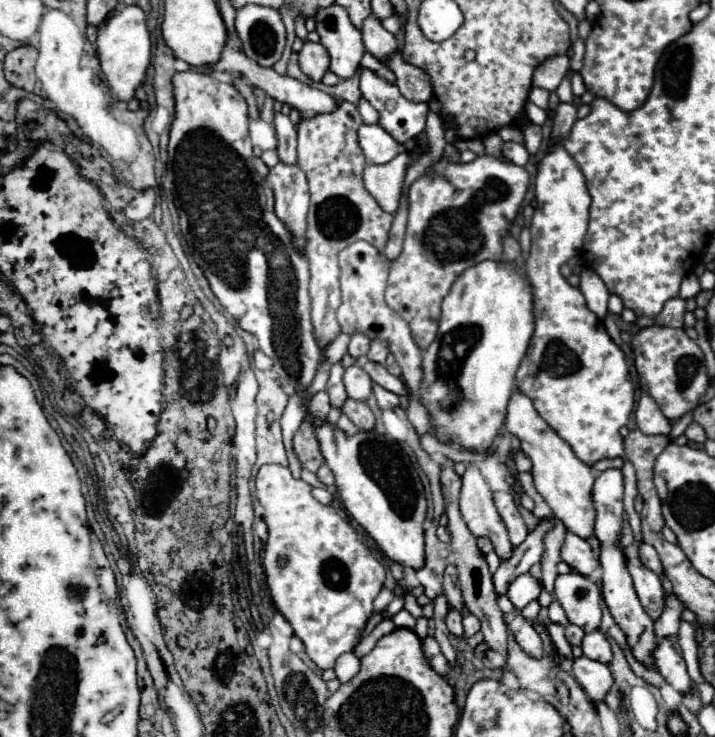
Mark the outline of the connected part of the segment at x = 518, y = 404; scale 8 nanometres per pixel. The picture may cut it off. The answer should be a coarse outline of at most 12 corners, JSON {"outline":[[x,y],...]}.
{"outline":[[513,394],[505,428],[533,460],[553,516],[595,534],[595,474]]}

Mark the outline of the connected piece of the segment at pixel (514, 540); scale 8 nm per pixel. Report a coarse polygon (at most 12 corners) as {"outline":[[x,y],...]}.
{"outline":[[495,492],[495,506],[511,544],[523,544],[527,526],[513,496]]}

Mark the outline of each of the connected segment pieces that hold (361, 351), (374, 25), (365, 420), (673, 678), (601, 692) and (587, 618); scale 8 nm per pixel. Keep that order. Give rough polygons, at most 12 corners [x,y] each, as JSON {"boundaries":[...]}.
{"boundaries":[[[353,334],[349,354],[365,356],[371,340],[363,334]],[[373,16],[363,22],[363,42],[379,62],[389,62],[399,44]],[[349,398],[343,414],[363,432],[375,428],[375,414],[365,402]],[[659,644],[653,662],[679,694],[693,682],[679,644]],[[575,658],[573,676],[593,702],[613,684],[605,664]],[[577,572],[557,576],[555,598],[585,632],[601,622],[601,592]]]}

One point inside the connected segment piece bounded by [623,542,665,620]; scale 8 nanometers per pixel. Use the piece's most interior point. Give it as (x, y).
(647, 584)

